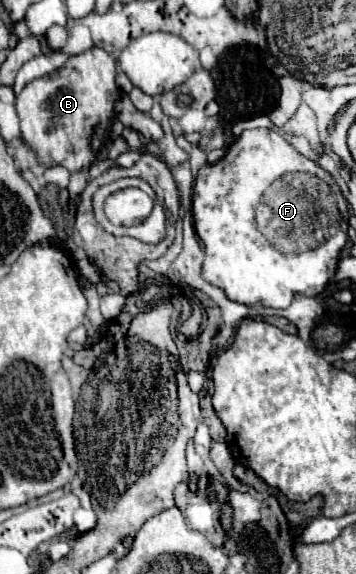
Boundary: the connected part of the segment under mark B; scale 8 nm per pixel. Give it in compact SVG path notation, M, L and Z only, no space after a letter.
M90 47L80 55L72 55L66 65L56 75L46 75L42 79L32 81L22 89L16 97L16 111L20 117L20 137L22 141L36 153L38 163L42 167L66 167L70 173L90 167L100 151L100 145L106 141L112 119L114 119L114 105L120 99L122 91L118 89L116 81L116 61L108 51L102 47Z

